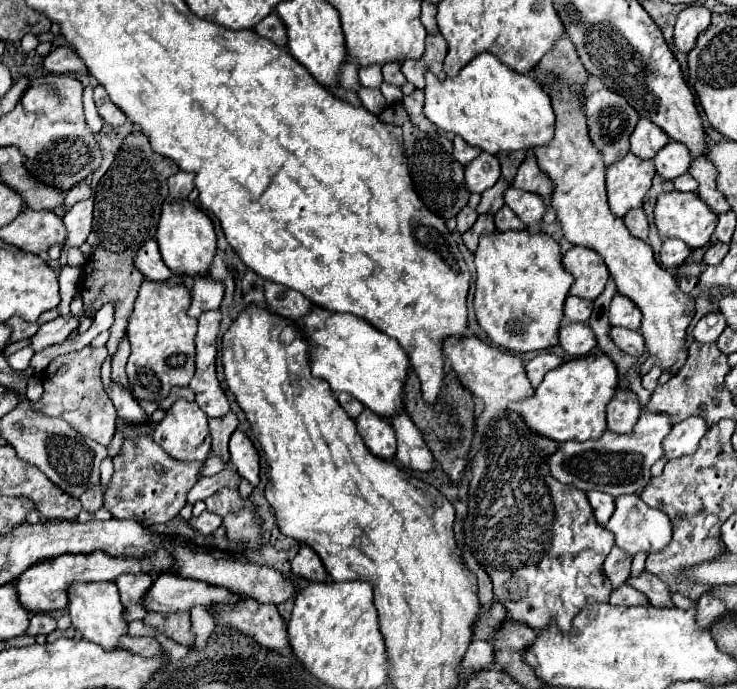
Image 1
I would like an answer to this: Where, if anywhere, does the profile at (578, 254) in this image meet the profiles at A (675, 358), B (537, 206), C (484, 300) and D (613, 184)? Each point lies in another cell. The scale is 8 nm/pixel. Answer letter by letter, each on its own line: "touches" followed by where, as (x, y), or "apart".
A: touches (597, 254)
B: apart
C: touches (567, 271)
D: apart

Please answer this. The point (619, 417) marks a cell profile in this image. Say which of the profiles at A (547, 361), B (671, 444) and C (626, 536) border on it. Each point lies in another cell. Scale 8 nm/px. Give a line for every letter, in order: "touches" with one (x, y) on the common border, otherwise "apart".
A: apart
B: apart
C: apart

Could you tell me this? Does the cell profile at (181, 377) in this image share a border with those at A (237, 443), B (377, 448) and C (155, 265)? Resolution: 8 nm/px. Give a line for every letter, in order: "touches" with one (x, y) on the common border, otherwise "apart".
A: apart
B: apart
C: touches (154, 280)

